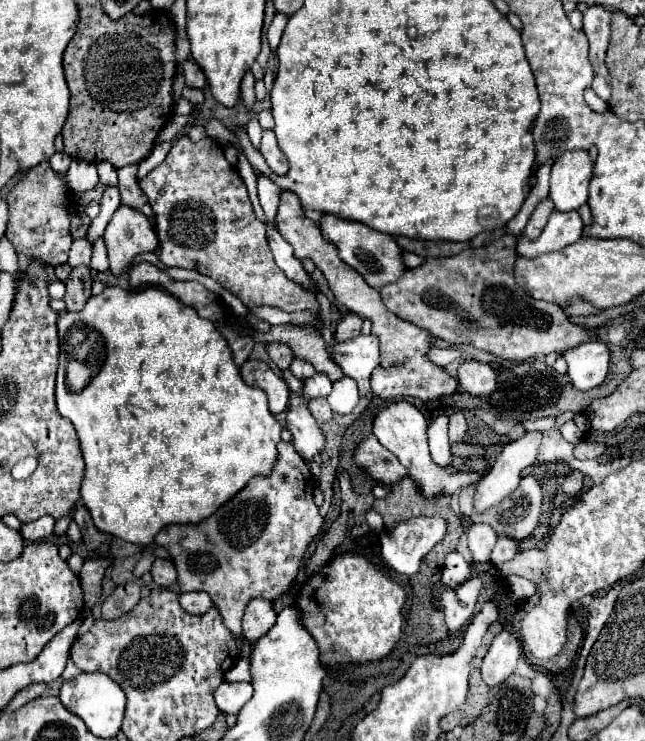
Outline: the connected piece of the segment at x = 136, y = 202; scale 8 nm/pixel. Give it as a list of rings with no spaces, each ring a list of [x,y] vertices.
[[[126,166],[126,168],[120,168],[118,170],[118,190],[120,190],[120,198],[122,198],[122,204],[140,210],[154,224],[154,214],[152,214],[152,208],[148,204],[148,198],[144,198],[144,192],[138,186],[136,170],[138,170],[136,166]]]

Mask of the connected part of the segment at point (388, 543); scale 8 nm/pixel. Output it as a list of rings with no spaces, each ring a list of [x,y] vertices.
[[[438,516],[434,518],[412,518],[408,522],[400,522],[390,534],[382,532],[382,558],[386,566],[410,578],[418,572],[422,556],[432,550],[446,534],[446,522]]]

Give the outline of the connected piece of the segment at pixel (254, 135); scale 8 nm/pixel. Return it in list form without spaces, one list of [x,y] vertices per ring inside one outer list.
[[[250,120],[248,122],[248,126],[246,126],[246,130],[248,130],[248,136],[250,136],[250,142],[256,146],[256,148],[260,148],[260,138],[262,138],[262,128],[260,128],[260,124],[258,124],[258,120]]]

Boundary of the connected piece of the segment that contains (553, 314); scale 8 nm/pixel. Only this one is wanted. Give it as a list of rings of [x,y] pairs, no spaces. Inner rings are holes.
[[[506,234],[480,248],[466,248],[450,258],[428,258],[424,266],[406,270],[404,278],[392,286],[386,286],[380,294],[384,306],[396,316],[428,330],[432,336],[442,338],[448,344],[470,344],[478,350],[492,352],[512,362],[524,362],[528,358],[564,354],[584,342],[592,342],[590,330],[582,324],[570,322],[560,306],[528,298],[512,278],[512,266],[516,260],[516,238]]]

